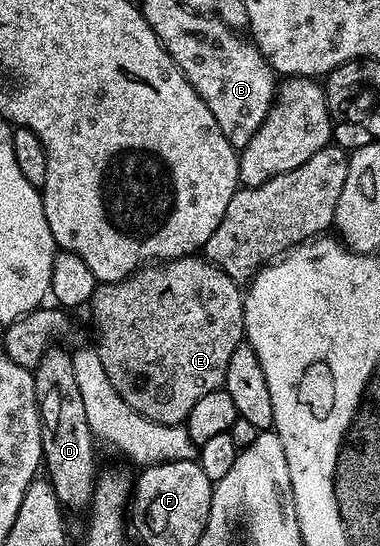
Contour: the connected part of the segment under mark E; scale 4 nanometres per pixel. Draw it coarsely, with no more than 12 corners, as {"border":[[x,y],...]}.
{"border":[[195,255],[96,286],[106,376],[182,424],[226,384],[244,292]]}

